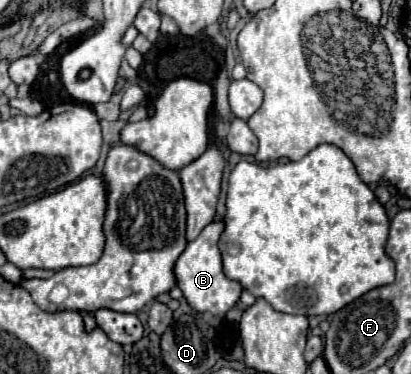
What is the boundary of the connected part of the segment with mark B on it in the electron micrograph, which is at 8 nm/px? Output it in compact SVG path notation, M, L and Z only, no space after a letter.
M222 219L210 221L202 233L198 235L198 239L190 241L188 247L184 249L184 253L178 257L174 273L176 273L176 281L178 287L184 293L184 299L188 301L188 305L196 311L210 311L212 315L224 315L228 309L232 309L236 305L236 301L240 299L242 293L242 285L234 279L228 279L224 275L222 269L222 259L220 259L220 249L218 249L218 239L222 235Z

